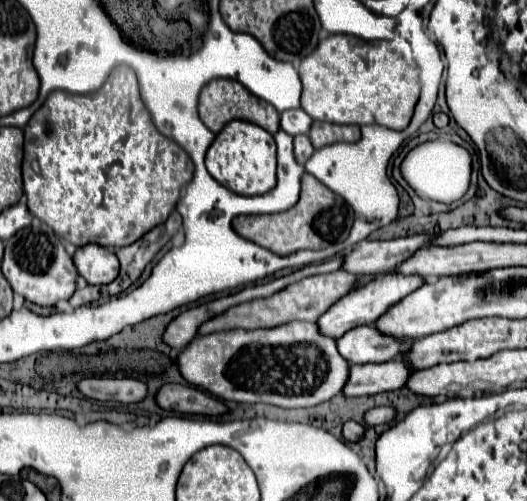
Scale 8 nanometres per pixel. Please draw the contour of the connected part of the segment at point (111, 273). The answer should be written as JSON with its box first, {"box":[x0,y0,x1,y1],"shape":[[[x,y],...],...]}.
{"box":[73,243,119,285],"shape":[[[95,243],[79,247],[73,255],[73,263],[89,285],[111,283],[119,273],[117,255]]]}

